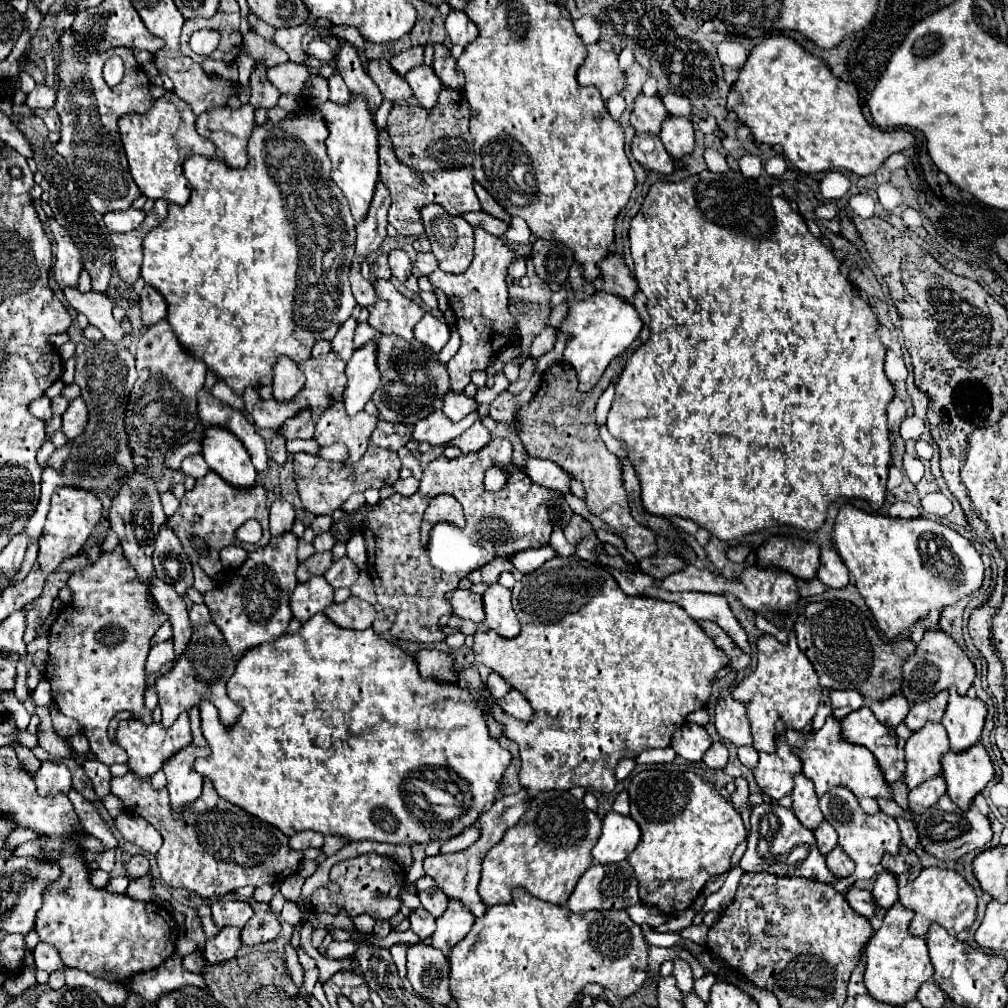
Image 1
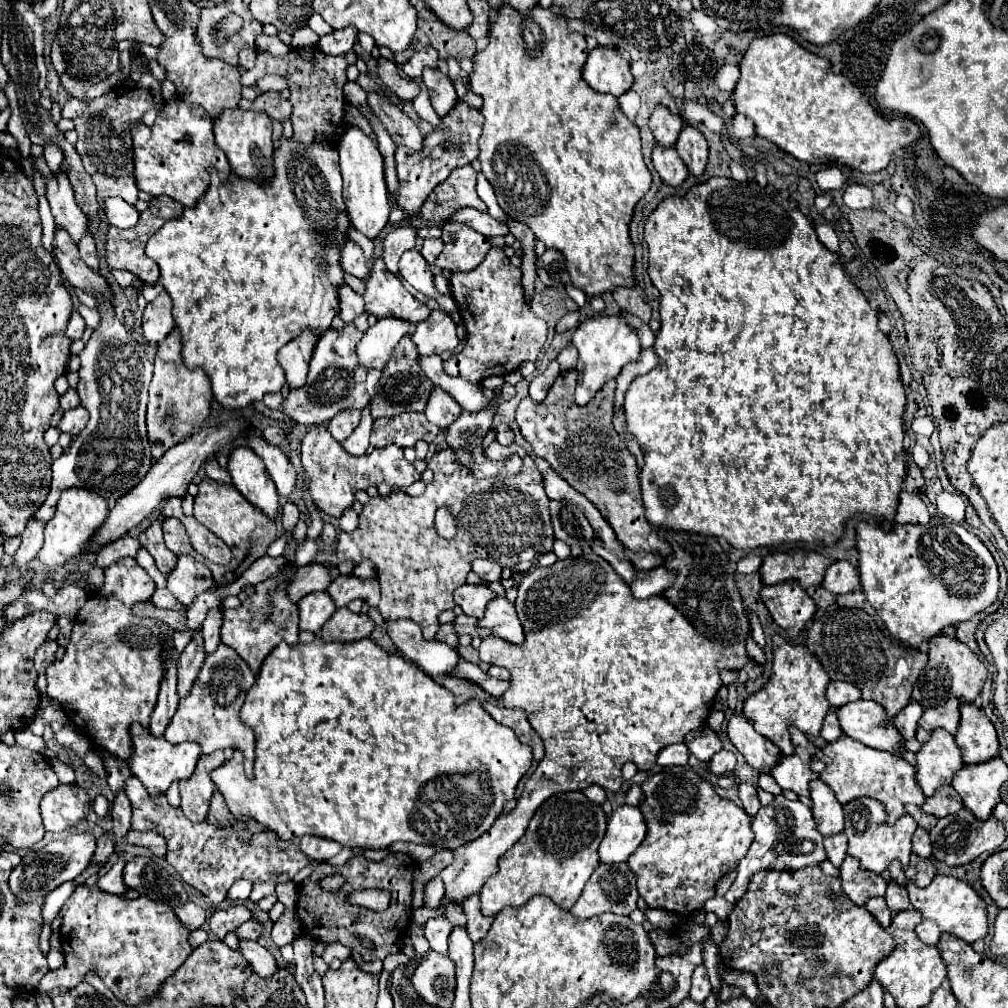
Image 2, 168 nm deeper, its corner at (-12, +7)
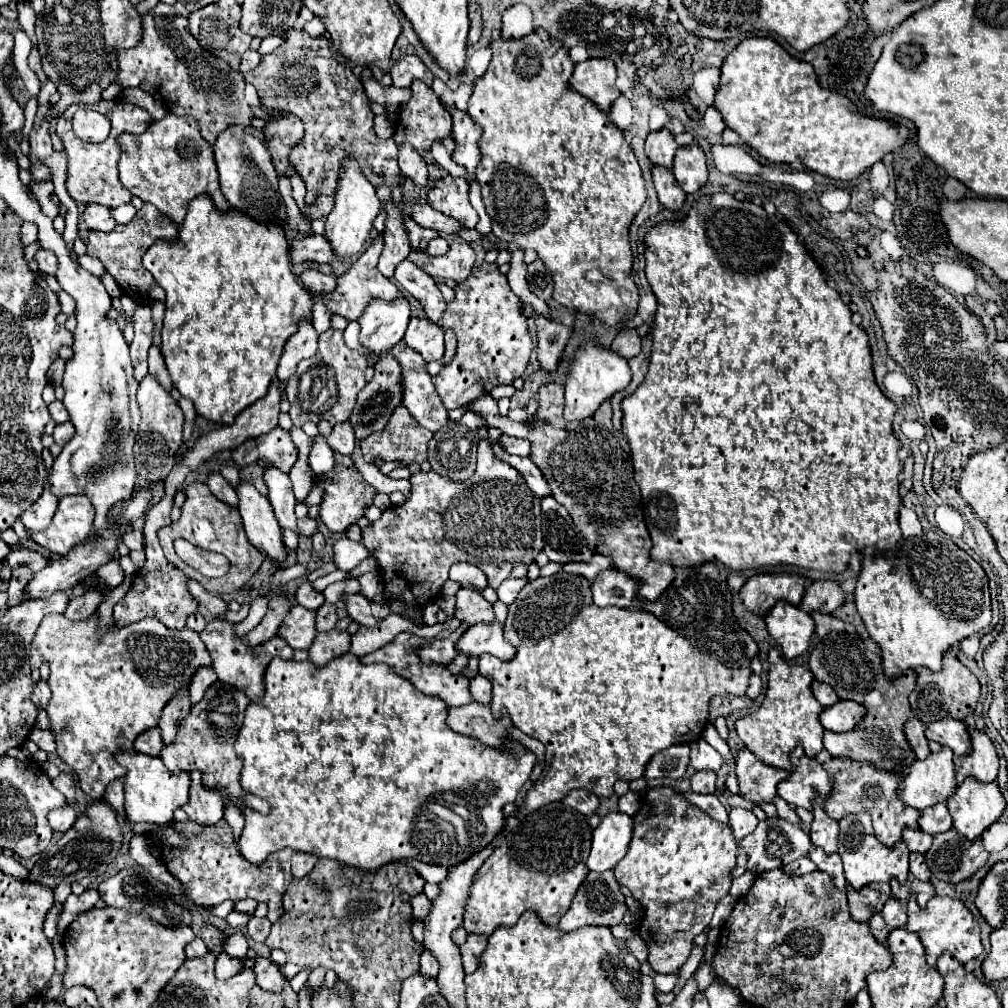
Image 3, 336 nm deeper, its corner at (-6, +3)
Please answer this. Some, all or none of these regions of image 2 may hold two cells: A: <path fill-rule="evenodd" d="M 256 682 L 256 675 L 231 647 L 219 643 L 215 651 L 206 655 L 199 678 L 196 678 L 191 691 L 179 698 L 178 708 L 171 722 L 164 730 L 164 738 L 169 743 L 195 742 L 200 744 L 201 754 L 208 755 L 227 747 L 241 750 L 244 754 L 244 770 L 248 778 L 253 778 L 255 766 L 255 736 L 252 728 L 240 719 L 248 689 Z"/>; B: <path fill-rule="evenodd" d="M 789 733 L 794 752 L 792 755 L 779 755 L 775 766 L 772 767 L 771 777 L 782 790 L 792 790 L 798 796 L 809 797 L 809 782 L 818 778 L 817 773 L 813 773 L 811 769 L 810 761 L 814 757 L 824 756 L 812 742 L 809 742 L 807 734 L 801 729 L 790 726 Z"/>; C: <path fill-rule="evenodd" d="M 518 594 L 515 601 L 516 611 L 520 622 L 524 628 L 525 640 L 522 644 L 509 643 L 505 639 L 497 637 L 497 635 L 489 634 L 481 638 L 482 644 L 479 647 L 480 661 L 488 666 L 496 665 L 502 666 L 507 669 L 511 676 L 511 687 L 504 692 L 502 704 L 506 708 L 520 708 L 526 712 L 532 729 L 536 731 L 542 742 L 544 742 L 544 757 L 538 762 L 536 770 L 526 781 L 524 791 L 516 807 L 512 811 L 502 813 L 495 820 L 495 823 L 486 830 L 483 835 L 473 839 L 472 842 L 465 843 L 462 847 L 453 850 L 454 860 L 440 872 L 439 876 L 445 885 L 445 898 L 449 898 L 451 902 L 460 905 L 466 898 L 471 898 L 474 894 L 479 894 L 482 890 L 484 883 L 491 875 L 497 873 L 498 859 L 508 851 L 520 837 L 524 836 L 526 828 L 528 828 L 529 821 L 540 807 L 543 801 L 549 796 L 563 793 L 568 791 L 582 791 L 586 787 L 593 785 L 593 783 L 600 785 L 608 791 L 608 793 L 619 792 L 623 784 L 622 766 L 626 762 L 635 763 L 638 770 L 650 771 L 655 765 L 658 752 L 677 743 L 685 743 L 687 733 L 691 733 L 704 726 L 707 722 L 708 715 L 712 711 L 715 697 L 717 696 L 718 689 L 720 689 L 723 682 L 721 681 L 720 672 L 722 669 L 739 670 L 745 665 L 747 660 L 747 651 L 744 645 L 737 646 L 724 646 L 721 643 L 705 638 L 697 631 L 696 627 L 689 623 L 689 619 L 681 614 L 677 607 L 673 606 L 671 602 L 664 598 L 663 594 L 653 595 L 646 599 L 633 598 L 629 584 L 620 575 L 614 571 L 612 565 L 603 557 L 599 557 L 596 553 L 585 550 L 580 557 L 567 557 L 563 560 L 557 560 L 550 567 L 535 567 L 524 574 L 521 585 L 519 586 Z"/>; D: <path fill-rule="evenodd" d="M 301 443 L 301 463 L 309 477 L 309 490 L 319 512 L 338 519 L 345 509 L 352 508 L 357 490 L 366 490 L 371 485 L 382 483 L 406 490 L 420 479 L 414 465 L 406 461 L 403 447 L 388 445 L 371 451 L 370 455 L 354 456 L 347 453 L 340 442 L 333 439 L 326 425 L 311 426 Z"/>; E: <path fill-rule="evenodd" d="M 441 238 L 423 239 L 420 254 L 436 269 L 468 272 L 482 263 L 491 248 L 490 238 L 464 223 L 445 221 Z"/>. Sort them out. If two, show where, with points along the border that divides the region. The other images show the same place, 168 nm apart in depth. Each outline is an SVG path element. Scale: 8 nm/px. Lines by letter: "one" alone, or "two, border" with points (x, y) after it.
A: one
B: one
C: one
D: one
E: two, border (441, 237), (443, 246), (435, 258), (435, 266)

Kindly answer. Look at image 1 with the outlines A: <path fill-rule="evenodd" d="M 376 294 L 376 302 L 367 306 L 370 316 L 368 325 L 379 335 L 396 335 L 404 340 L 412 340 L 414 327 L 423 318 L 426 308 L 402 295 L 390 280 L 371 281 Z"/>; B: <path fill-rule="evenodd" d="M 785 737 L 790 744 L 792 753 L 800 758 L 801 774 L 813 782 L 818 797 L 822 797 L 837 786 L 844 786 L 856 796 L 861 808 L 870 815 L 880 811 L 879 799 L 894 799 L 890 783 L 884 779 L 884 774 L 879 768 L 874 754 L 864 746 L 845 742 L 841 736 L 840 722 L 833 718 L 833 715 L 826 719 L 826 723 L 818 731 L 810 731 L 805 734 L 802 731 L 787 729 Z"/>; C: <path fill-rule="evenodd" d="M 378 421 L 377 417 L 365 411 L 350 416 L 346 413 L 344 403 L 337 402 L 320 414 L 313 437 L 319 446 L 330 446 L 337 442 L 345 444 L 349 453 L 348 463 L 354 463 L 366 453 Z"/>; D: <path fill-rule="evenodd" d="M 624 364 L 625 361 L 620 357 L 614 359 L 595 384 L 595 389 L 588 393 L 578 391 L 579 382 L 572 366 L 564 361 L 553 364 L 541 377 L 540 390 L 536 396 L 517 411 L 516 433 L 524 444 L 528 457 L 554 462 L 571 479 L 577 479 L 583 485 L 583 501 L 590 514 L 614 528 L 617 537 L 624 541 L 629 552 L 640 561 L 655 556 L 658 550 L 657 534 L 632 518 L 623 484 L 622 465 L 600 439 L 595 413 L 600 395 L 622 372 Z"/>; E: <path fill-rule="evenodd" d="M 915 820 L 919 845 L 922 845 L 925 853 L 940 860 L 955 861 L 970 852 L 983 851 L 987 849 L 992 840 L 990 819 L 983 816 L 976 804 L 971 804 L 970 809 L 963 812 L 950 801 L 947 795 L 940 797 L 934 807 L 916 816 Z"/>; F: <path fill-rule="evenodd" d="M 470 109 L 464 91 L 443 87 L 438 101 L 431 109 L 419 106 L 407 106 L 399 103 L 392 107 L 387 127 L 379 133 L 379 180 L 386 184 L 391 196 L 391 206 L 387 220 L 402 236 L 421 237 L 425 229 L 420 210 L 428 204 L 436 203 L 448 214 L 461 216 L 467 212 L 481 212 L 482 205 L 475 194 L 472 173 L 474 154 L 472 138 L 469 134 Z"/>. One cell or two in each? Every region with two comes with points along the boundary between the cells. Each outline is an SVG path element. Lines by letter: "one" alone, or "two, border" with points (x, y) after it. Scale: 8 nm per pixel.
A: one
B: one
C: one
D: one
E: one
F: two, border (386, 128), (392, 153), (402, 164), (417, 172), (464, 167), (471, 170)

